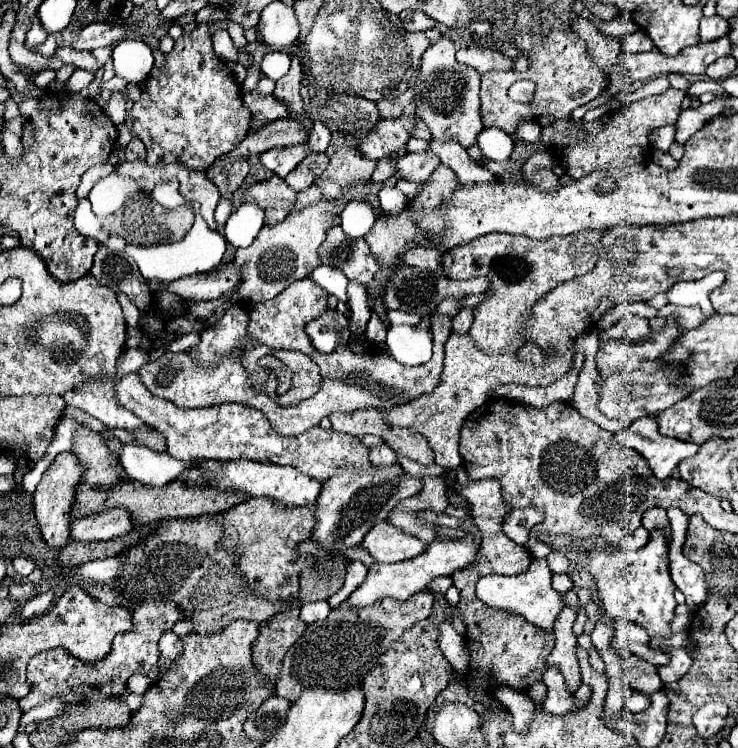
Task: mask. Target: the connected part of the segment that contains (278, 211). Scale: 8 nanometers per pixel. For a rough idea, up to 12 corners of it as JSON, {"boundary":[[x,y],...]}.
{"boundary":[[278,175],[254,183],[244,203],[264,209],[266,225],[292,211],[296,191]]}

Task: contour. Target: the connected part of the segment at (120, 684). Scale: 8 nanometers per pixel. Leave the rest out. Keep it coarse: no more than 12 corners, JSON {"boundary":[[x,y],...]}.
{"boundary":[[142,603],[104,659],[64,647],[28,663],[26,713],[48,699],[120,697],[160,659],[158,639],[182,619],[174,603]]}

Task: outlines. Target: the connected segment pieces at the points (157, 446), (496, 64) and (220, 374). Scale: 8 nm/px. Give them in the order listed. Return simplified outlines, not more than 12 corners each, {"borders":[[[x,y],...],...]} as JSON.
{"borders":[[[144,427],[130,431],[132,443],[152,451],[166,451],[166,437]],[[466,47],[456,59],[478,73],[510,71],[514,59],[496,49]],[[164,353],[140,371],[176,407],[252,405],[240,361],[200,371],[188,353]]]}

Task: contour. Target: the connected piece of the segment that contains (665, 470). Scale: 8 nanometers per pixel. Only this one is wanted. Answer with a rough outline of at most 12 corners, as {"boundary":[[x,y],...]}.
{"boundary":[[638,419],[614,433],[638,451],[658,479],[670,477],[698,445],[658,433],[656,421]]}

